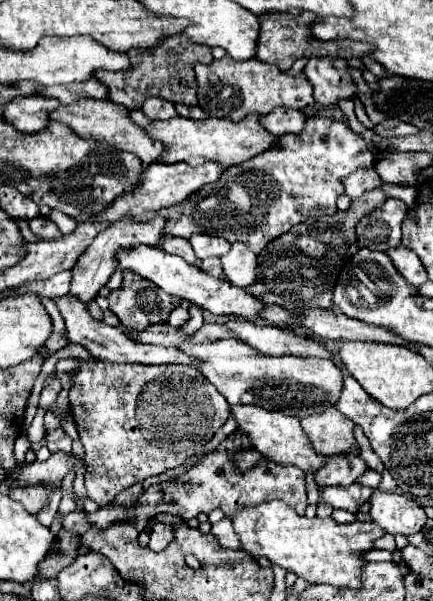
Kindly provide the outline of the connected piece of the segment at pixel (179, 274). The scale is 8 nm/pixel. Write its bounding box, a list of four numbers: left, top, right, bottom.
[115,245,263,321]

